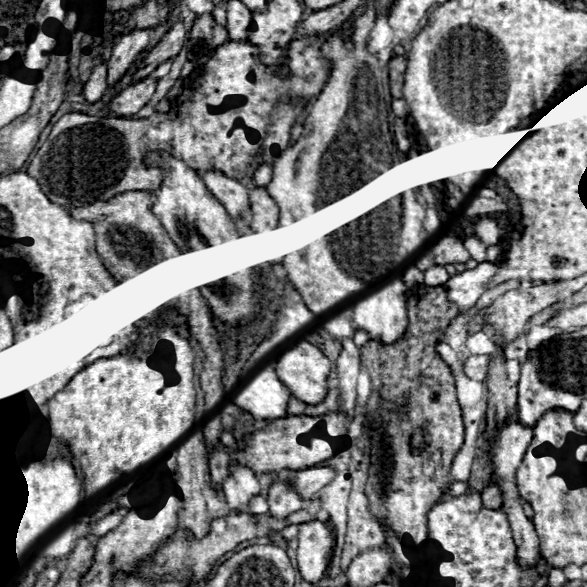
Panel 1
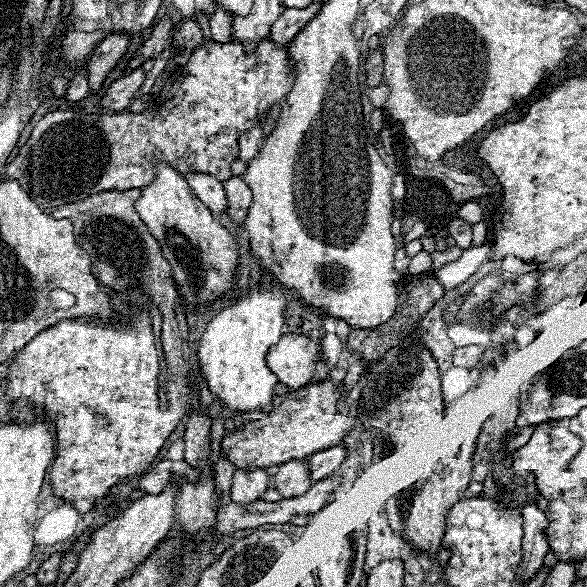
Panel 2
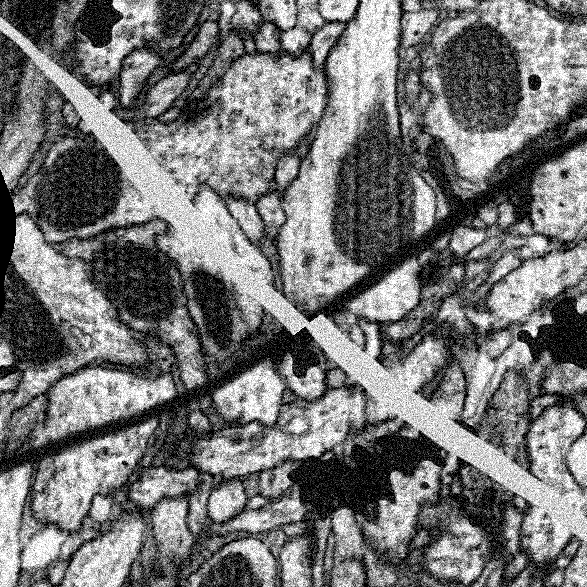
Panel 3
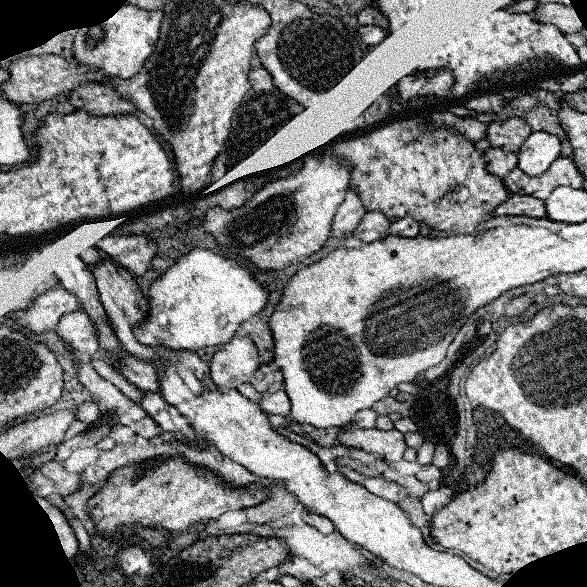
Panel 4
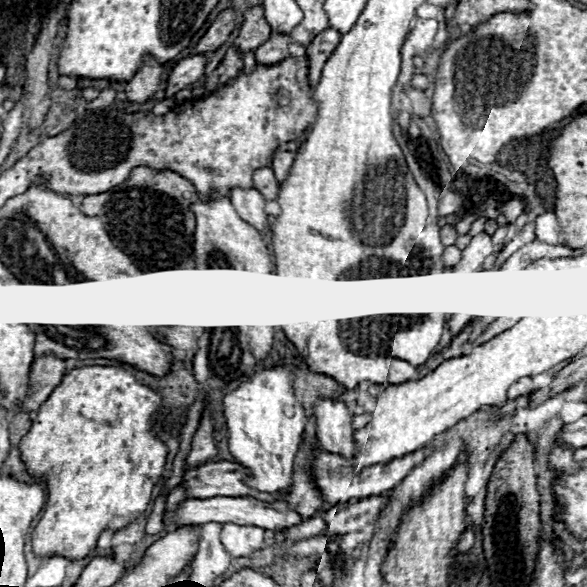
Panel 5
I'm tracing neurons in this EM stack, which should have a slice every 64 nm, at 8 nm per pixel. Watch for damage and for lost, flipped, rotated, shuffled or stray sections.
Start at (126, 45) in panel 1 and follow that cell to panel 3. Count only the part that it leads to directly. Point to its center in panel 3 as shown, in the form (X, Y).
(139, 65)

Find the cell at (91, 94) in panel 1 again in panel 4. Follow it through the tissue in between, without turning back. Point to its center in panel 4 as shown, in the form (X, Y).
(371, 36)

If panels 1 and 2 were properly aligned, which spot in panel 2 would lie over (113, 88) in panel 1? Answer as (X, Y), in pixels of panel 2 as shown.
(95, 84)

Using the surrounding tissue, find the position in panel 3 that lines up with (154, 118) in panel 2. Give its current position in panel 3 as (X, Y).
(190, 127)

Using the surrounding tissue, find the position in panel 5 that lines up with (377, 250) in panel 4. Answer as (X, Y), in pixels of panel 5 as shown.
(291, 194)

